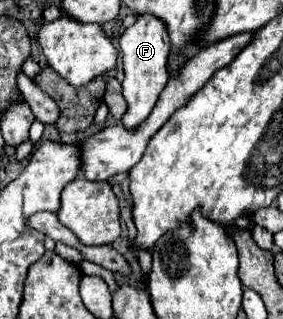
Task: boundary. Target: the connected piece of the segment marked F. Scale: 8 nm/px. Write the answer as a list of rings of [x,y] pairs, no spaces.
[[[138,16],[138,20],[130,28],[126,28],[126,32],[120,36],[120,48],[124,54],[124,74],[126,74],[122,80],[122,88],[124,98],[128,102],[128,112],[124,114],[122,124],[126,128],[136,128],[152,112],[160,92],[168,82],[170,36],[166,32],[166,24],[162,24],[162,20],[158,20],[156,16]]]

